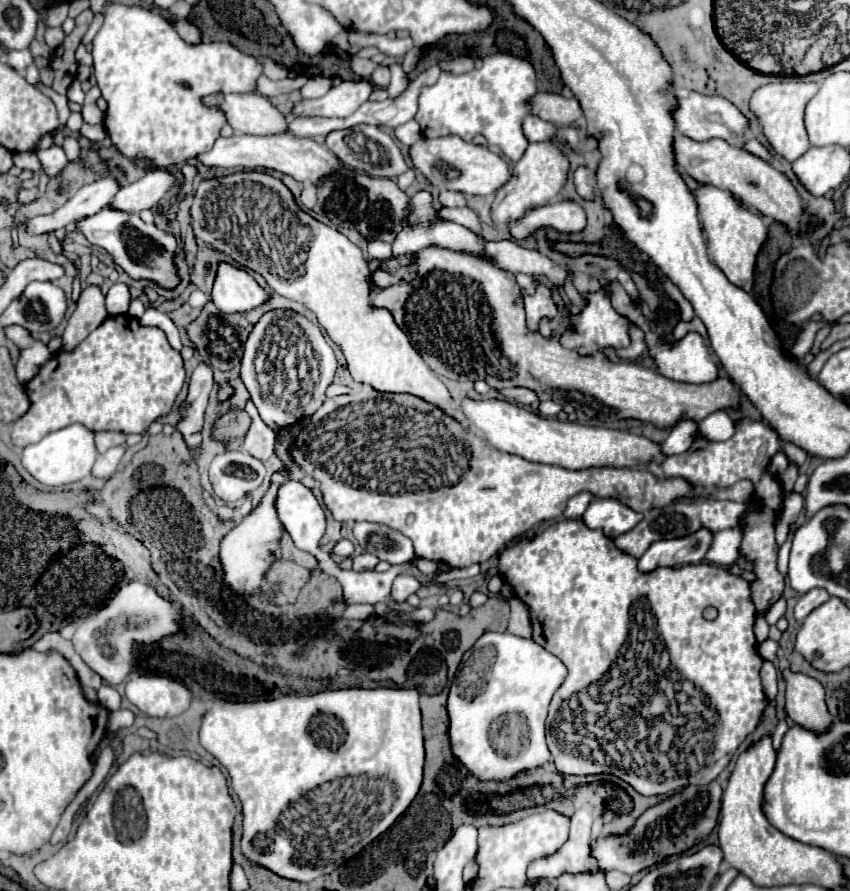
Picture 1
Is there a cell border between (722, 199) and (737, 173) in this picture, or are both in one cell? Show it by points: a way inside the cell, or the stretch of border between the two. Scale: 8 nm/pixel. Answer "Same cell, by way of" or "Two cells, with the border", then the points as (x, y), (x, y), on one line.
Two cells, with the border (698, 183), (712, 184), (717, 188), (729, 190), (729, 192), (736, 194), (746, 207), (760, 213)

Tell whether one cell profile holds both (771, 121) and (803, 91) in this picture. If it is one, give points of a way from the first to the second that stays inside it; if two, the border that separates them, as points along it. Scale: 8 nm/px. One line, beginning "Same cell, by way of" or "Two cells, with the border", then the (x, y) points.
Same cell, by way of (785, 103)

